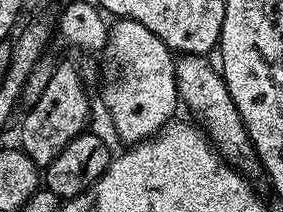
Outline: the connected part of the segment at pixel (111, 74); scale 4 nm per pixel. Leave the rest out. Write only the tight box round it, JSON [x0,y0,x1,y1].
[102,18,180,146]

